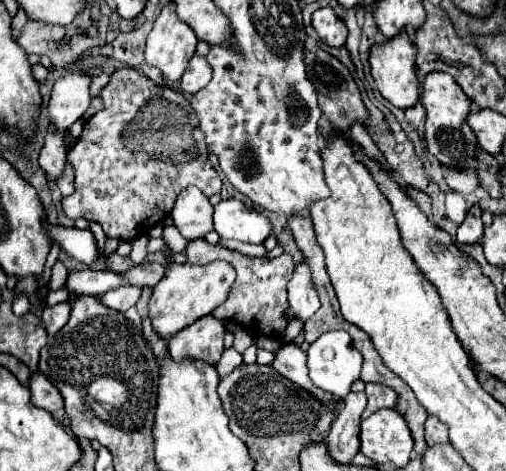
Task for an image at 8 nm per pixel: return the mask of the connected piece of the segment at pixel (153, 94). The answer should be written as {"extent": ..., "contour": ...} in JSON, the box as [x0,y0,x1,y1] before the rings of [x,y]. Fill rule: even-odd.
{"extent":[62,67,220,241],"contour":[[[122,67],[110,75],[100,97],[104,109],[84,123],[80,139],[68,153],[68,161],[76,171],[76,191],[62,199],[66,217],[96,221],[108,237],[132,241],[148,233],[152,217],[153,223],[155,218],[156,223],[162,223],[170,215],[178,193],[186,187],[198,187],[206,197],[220,193],[220,175],[208,161],[204,135],[182,93],[152,83],[136,69]],[[130,123],[132,135],[126,137]],[[164,143],[170,143],[170,147]],[[142,149],[176,149],[176,161],[148,155]]]}

